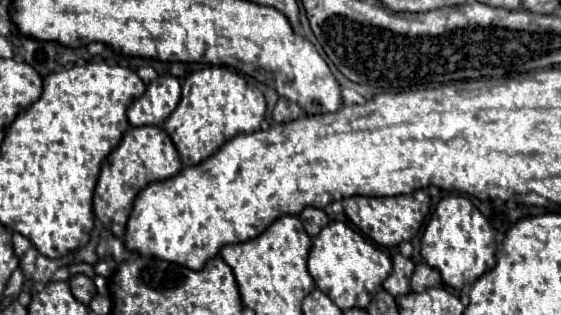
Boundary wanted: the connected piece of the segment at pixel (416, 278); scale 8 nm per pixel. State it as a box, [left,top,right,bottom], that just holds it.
[410,263,442,293]

